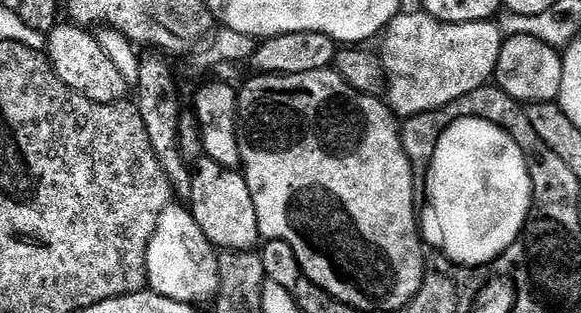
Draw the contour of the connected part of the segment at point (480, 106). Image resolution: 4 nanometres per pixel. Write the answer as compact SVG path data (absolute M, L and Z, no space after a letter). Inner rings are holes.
M489 84L484 87L469 91L462 98L446 104L436 111L427 113L426 116L407 117L400 130L400 139L403 152L411 165L411 171L415 177L424 178L430 169L431 158L434 156L435 147L444 129L465 117L480 117L482 120L492 121L506 129L511 137L520 138L519 145L528 149L528 138L534 134L529 128L528 116L525 107L512 99L502 88ZM425 123L426 125L422 124Z

